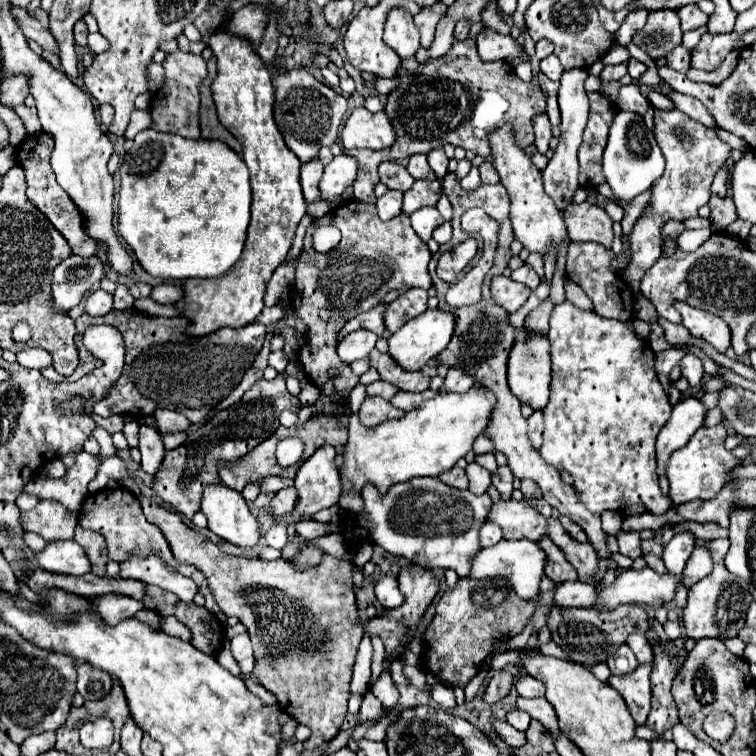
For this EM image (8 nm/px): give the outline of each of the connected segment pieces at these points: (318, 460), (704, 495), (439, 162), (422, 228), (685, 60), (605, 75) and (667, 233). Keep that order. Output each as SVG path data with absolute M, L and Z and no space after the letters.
M320 447L312 457L308 457L294 479L298 491L298 501L292 517L314 515L320 509L332 507L340 497L340 475L334 463L334 447Z
M722 425L700 427L682 449L672 453L666 477L670 481L670 499L674 503L686 503L692 499L712 499L722 489L722 485L730 481L728 473L732 467L740 465L740 459L736 459L730 451L724 449L724 439L726 429Z
M444 149L430 151L428 153L428 163L430 163L430 167L432 167L432 171L436 173L438 179L442 179L446 175L446 171L448 171L448 157L446 157Z
M422 207L418 211L414 211L410 215L410 221L412 221L412 229L416 231L416 235L422 239L422 241L428 241L432 231L444 223L444 219L440 217L438 209L436 207Z
M678 45L674 51L670 51L666 55L666 61L668 61L668 67L672 67L674 71L688 71L690 69L690 51L684 49L682 45Z
M620 63L620 65L608 65L602 71L602 81L620 81L626 75L626 65L628 63Z
M667 221L662 228L662 239L673 239L677 243L680 233L685 230L684 223L680 221Z

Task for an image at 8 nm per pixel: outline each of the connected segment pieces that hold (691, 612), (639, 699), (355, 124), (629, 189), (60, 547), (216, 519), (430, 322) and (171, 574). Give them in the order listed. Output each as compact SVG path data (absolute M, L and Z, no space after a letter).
M714 539L710 543L714 571L696 585L692 585L688 591L688 605L684 609L684 627L686 635L692 639L736 637L738 631L744 627L744 617L752 603L752 595L748 591L748 585L742 579L730 575L730 571L724 567L726 551L728 551L728 539Z
M644 663L630 675L612 675L608 679L608 685L612 685L624 697L636 725L642 725L650 711L650 671L652 665Z
M358 107L346 119L342 129L344 149L384 149L390 147L396 133L388 117L380 113L370 113L366 107Z
M618 111L610 127L608 145L604 149L604 177L614 193L614 203L624 205L638 197L642 191L650 189L652 183L664 173L664 155L654 139L654 135L644 125L642 117L628 111Z
M76 541L46 543L44 551L36 553L36 561L44 571L64 575L84 575L90 571L90 561Z
M222 483L208 485L202 495L202 513L208 519L208 529L218 537L246 549L258 545L260 529L242 493Z
M426 309L388 337L388 353L404 371L420 371L434 355L438 355L448 345L452 331L454 319L450 313L440 309Z
M156 557L126 559L124 563L120 563L120 577L138 579L146 585L158 585L160 589L178 595L184 603L190 603L198 593L198 587L192 579L180 575L178 571L172 571L172 567Z

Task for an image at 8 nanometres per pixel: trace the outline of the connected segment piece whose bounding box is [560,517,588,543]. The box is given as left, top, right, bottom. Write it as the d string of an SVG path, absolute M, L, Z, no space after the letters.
M560 517L560 523L562 523L562 527L576 539L576 541L588 541L588 537L586 537L586 533L582 531L582 527L578 527L576 523L572 523L572 519L568 519L568 517Z

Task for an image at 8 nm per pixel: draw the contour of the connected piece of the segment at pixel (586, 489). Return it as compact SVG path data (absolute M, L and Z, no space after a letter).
M568 301L554 307L548 341L552 383L548 407L542 409L544 443L538 449L540 457L556 467L556 471L568 471L572 475L576 497L596 515L602 511L618 511L634 503L642 503L652 513L664 513L672 501L664 497L658 487L654 441L658 431L670 419L672 405L668 403L664 387L656 377L654 351L650 349L648 341L642 341L634 333L632 323L604 319L594 311L578 309Z

